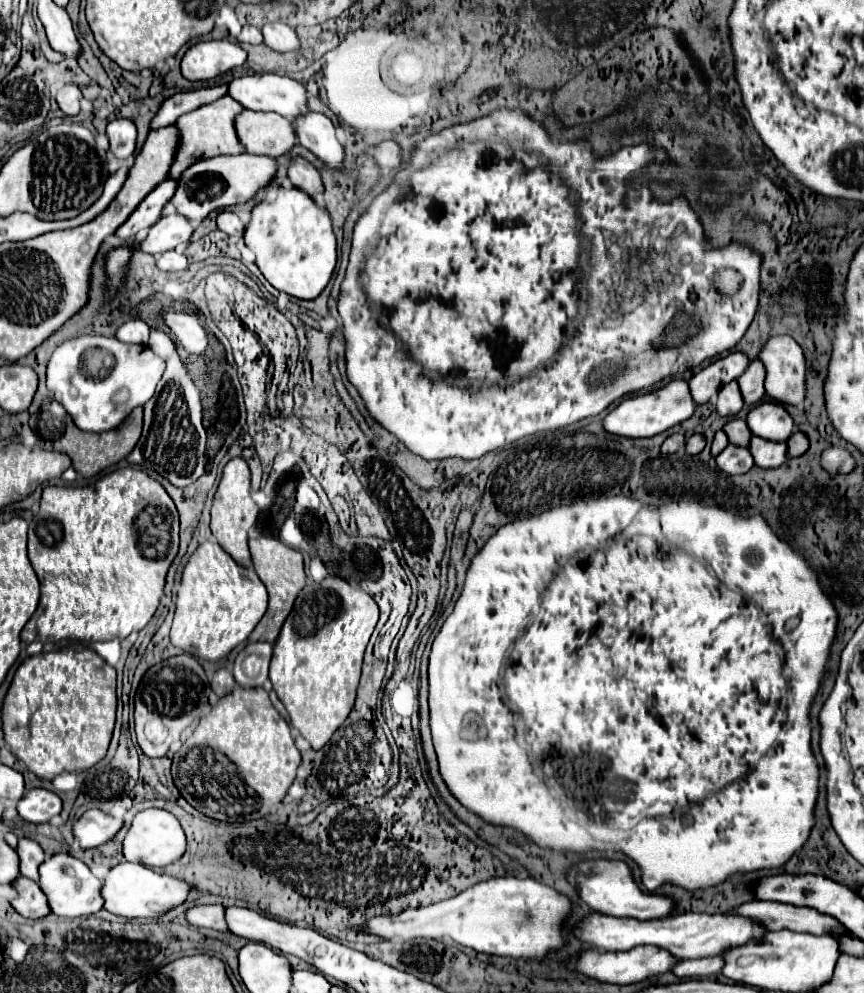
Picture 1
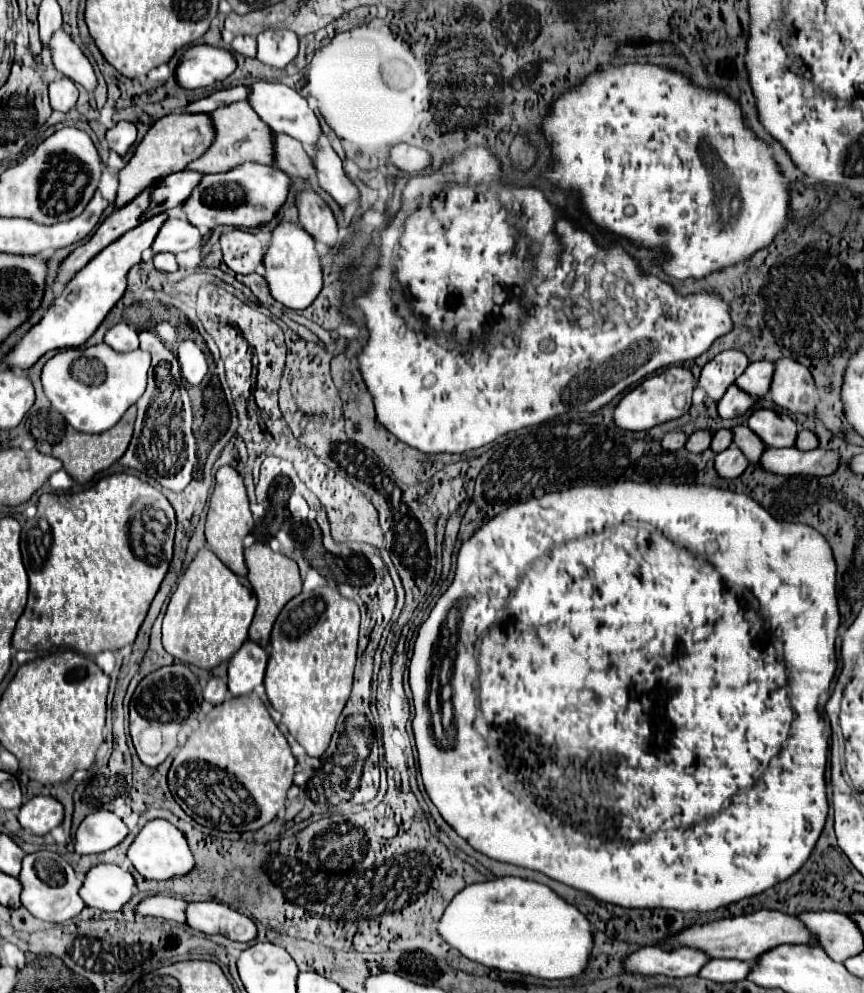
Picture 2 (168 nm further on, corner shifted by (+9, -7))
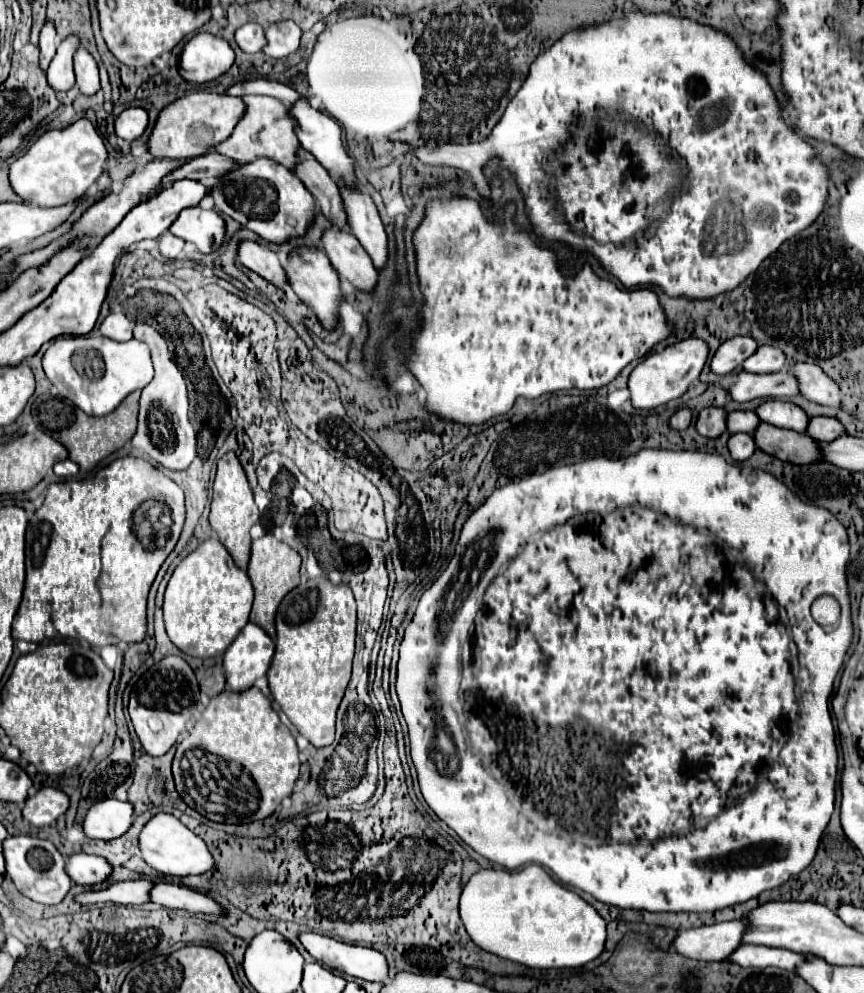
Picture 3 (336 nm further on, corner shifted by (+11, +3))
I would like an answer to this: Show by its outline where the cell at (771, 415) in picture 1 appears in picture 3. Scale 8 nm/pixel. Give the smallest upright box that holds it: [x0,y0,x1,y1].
[755,400,809,432]

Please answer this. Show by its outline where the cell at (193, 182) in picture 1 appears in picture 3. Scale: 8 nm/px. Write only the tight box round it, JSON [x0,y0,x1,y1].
[211,158,317,244]

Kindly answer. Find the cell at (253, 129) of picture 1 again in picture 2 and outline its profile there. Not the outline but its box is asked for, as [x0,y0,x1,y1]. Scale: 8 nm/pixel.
[273,134,315,178]

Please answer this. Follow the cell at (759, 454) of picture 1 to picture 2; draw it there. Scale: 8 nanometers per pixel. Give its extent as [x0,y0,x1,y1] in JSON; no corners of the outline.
[759,448,839,476]

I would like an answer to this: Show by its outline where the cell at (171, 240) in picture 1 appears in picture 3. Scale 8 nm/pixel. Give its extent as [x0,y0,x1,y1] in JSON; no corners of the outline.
[169,208,225,254]

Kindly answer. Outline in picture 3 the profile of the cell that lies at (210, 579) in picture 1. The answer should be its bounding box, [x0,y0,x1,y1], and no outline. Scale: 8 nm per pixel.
[165,536,253,658]

